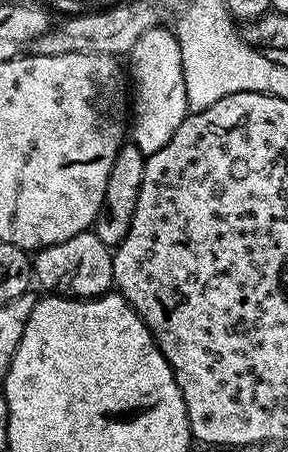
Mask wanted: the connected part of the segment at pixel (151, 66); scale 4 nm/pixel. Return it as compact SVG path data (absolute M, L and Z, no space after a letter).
M165 25L147 29L127 56L127 75L131 84L129 101L129 139L146 157L158 152L170 140L189 110L186 83L183 81L183 57L179 41Z

